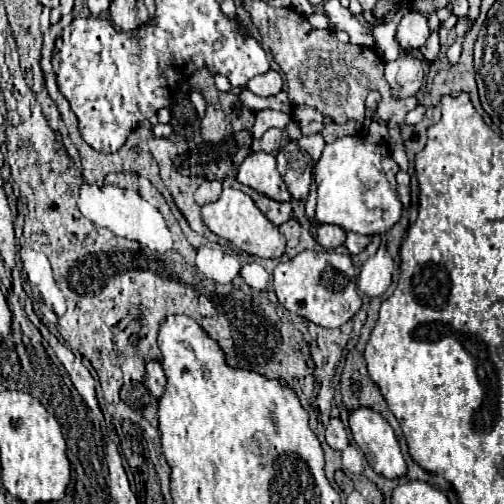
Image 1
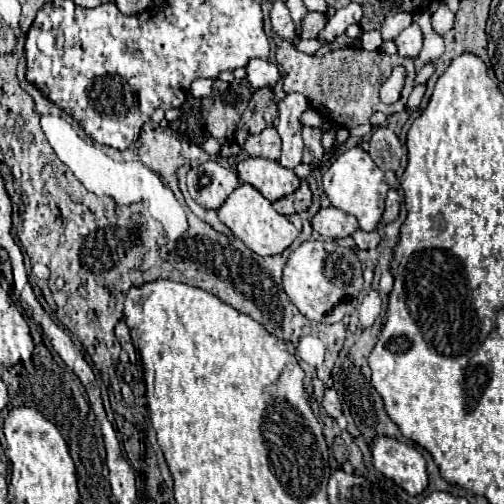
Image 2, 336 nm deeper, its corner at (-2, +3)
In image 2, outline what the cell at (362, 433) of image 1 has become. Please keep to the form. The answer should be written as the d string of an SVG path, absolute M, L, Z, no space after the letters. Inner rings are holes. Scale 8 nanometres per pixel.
M377 437L371 443L371 451L375 469L393 479L409 495L419 495L427 489L427 463L415 447L389 437Z

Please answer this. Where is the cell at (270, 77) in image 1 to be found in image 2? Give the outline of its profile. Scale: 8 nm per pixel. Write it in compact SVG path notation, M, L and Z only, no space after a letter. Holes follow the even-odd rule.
M251 59L245 69L247 69L247 81L253 89L275 87L275 83L281 77L277 65L271 61L263 61L263 59Z

